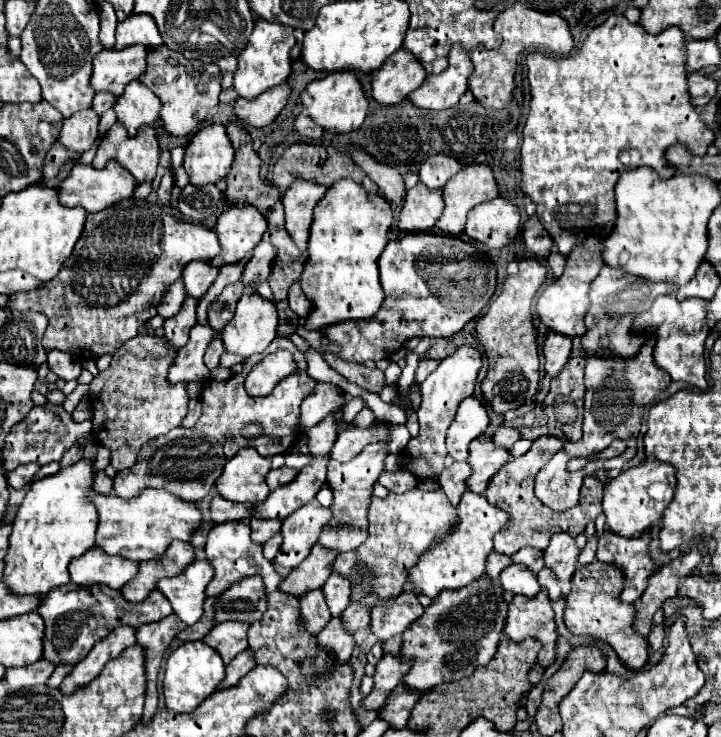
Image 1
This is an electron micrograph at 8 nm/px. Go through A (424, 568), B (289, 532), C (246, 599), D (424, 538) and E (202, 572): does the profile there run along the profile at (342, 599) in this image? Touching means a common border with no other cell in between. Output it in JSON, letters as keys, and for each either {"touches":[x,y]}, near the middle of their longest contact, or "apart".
{"A":"apart","B":"apart","C":"apart","D":{"touches":[347,580]},"E":"apart"}

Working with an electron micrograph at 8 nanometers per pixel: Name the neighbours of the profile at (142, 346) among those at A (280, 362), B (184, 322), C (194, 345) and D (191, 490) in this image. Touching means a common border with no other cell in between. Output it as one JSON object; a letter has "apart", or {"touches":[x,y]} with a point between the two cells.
{"A":"apart","B":{"touches":[165,342]},"C":{"touches":[168,370]},"D":{"touches":[146,445]}}

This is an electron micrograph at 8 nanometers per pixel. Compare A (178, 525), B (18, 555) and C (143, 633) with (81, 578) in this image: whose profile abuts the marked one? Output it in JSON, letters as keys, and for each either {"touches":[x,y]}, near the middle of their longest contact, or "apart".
{"A":{"touches":[115,555]},"B":{"touches":[76,557]},"C":"apart"}

